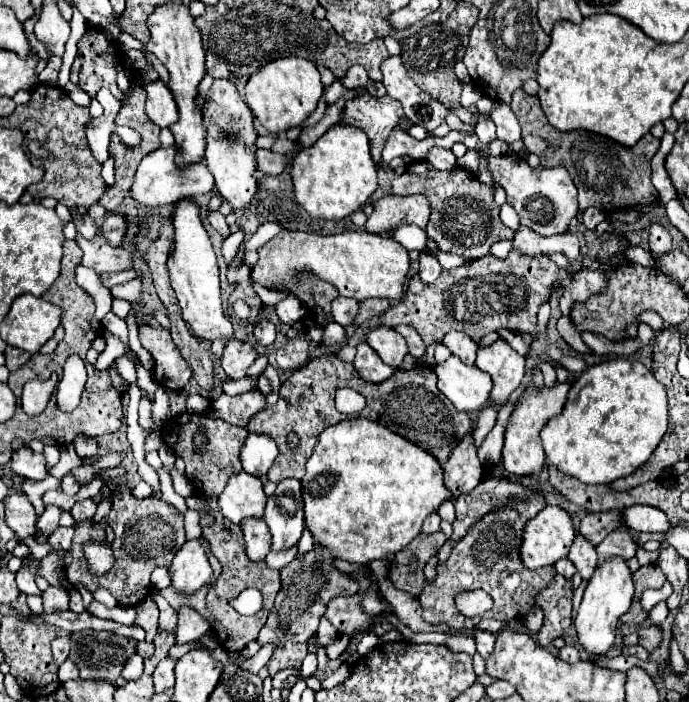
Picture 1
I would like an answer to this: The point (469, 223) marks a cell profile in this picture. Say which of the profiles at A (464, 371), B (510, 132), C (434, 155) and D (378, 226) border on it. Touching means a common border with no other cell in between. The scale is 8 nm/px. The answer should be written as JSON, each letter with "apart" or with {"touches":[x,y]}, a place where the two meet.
{"A":"apart","B":"apart","C":{"touches":[438,169]},"D":{"touches":[423,196]}}

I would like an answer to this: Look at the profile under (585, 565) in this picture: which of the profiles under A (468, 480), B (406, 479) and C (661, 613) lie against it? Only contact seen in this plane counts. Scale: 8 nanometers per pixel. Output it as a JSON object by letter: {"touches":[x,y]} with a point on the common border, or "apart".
{"A":"apart","B":"apart","C":"apart"}

